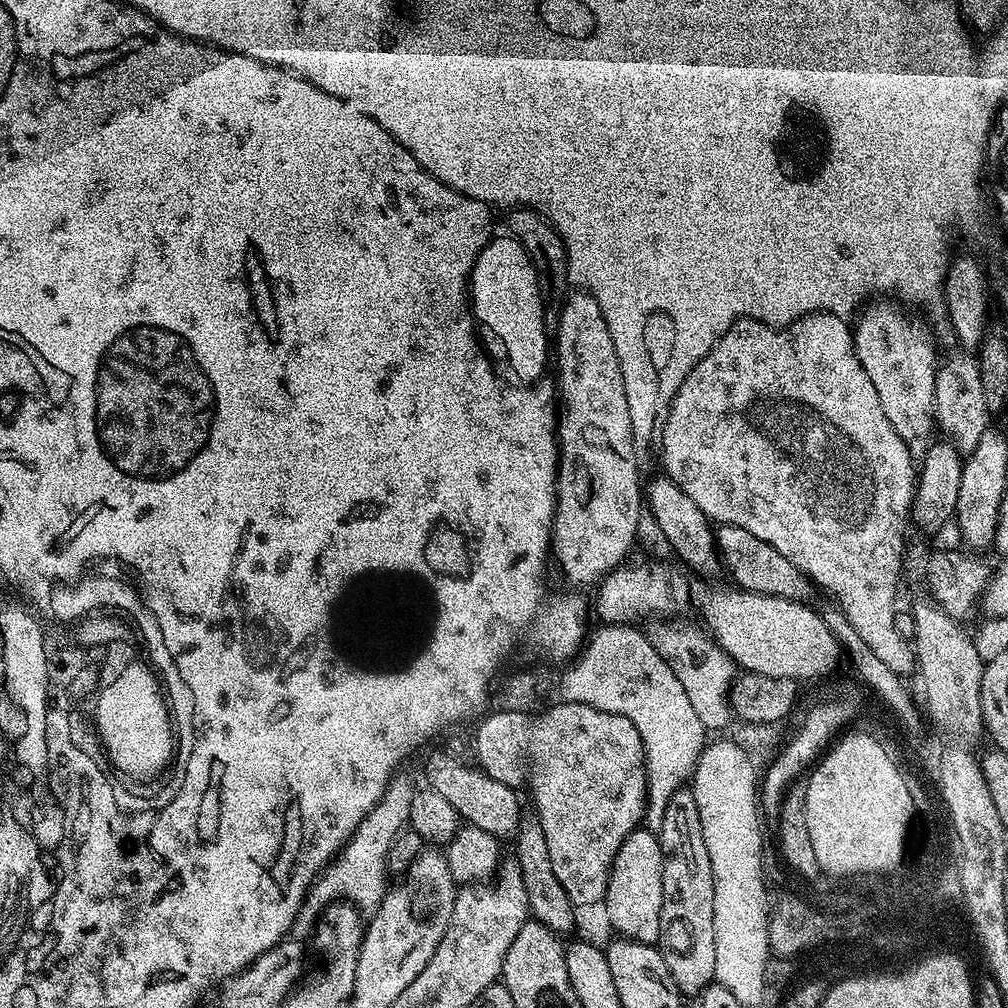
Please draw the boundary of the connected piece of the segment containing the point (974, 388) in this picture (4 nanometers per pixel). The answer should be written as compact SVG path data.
M975 355L952 356L936 369L936 422L941 432L962 454L978 446L982 434L990 426L986 406L986 390L982 388L982 370Z

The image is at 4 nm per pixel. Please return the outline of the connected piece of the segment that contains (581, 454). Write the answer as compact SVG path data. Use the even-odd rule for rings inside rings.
M583 290L573 291L573 295L567 300L562 308L560 316L560 333L554 336L554 364L558 366L558 382L556 389L558 393L558 404L562 409L562 415L558 420L558 443L560 445L560 466L556 469L556 518L552 522L552 546L551 555L554 557L554 564L560 567L564 575L565 585L573 589L583 589L583 584L595 585L604 579L608 573L619 568L625 563L627 554L636 544L636 531L640 525L642 515L642 484L640 488L640 472L636 469L638 453L633 442L633 422L630 418L630 410L626 401L625 383L622 377L622 366L618 365L618 354L614 350L614 342L611 341L610 330L606 327L606 320L598 302L592 295Z

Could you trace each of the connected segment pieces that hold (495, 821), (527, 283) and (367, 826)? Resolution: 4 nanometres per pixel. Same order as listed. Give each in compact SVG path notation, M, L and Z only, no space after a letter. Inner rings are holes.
M443 750L432 752L425 758L424 776L428 779L427 787L442 794L464 824L478 826L478 830L486 830L486 834L494 834L497 838L515 837L522 807L522 800L516 797L519 796L517 789L490 778L479 767L456 762Z
M506 234L502 238L496 236L488 241L479 252L469 276L469 305L473 319L482 326L484 324L500 340L515 374L513 377L522 384L537 383L543 377L541 374L547 360L548 363L550 360L550 336L547 336L544 324L544 300L540 280L542 281L541 275L528 251L520 242Z
M397 774L386 786L380 801L362 818L362 822L354 830L354 834L346 841L344 847L336 853L332 863L317 876L304 895L302 906L296 911L290 931L291 939L307 941L311 937L321 912L329 904L347 902L361 914L375 912L380 904L380 897L384 895L385 885L380 885L380 880L374 873L368 872L368 864L384 864L386 854L390 850L390 842L398 833L405 831L410 818L410 802L414 785L403 774Z

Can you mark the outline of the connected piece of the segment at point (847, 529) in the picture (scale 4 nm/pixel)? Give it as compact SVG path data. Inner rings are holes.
M815 312L812 316L801 316L799 320L785 328L774 328L761 320L747 318L736 321L736 324L716 345L690 370L686 382L678 390L674 402L667 412L666 430L662 434L662 457L666 476L694 500L695 505L708 519L717 525L733 524L750 530L762 542L770 542L778 554L790 558L794 566L808 575L815 585L825 588L831 599L850 618L850 626L858 630L858 638L890 666L901 678L917 667L916 653L913 645L896 629L896 587L900 584L900 567L904 564L904 531L910 528L912 498L916 494L918 468L914 463L912 451L902 442L902 438L890 426L882 402L878 402L878 390L870 382L870 374L862 366L856 353L856 341L849 321L842 316L833 316L830 312Z

